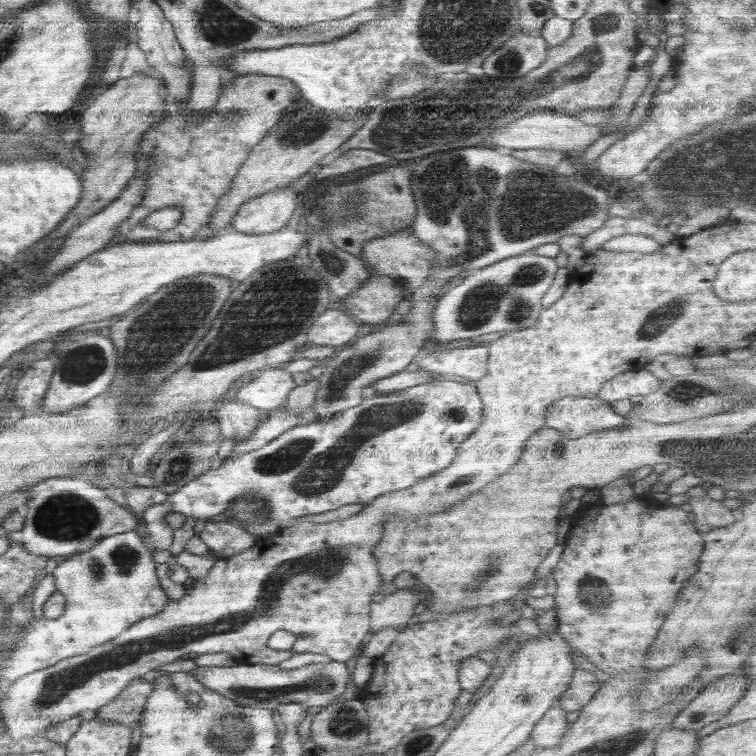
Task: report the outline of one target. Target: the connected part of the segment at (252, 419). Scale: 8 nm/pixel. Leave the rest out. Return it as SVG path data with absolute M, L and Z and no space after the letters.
M232 395L222 400L211 415L220 426L220 440L232 438L235 445L246 440L262 423L263 413L259 409L236 400Z

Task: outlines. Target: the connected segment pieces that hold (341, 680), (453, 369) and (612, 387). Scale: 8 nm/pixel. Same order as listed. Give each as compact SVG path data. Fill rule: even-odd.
M312 663L296 669L282 669L279 665L237 665L231 667L197 666L190 674L206 688L236 701L242 707L274 710L279 704L303 702L306 706L328 706L346 690L350 674L346 663Z
M481 343L474 348L427 351L420 349L414 360L420 369L434 374L455 374L471 381L480 381L489 372L489 344Z
M646 369L624 372L601 385L594 396L609 404L626 398L638 400L652 394L662 382Z

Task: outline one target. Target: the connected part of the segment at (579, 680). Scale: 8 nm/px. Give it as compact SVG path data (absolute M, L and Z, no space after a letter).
M575 669L568 689L561 694L558 700L562 710L567 713L574 710L579 711L590 700L590 696L600 690L600 684L594 680L596 680L596 674L592 674L588 670Z

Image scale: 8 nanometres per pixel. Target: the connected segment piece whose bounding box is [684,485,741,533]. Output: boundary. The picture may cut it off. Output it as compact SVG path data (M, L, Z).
M702 485L694 486L684 493L689 496L692 522L699 533L707 533L714 529L724 530L741 519L740 509L732 510L723 506L721 501L711 499Z

